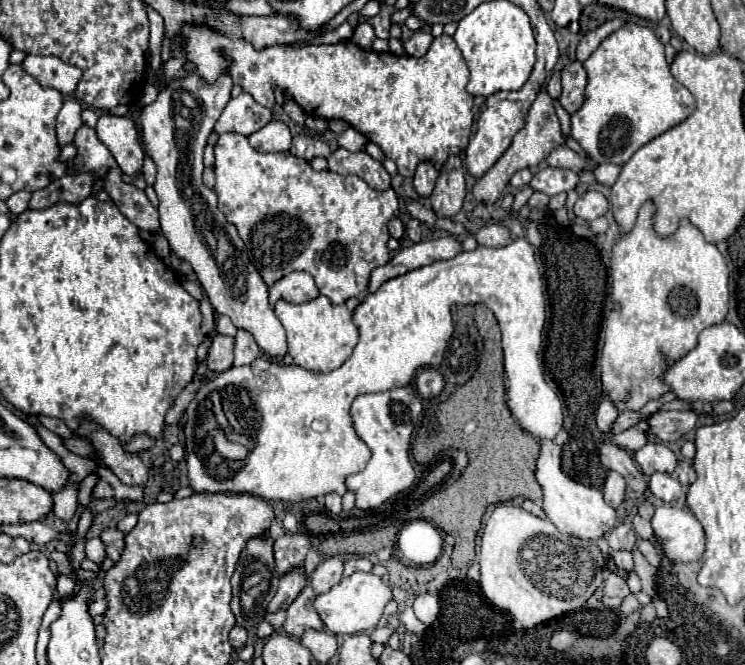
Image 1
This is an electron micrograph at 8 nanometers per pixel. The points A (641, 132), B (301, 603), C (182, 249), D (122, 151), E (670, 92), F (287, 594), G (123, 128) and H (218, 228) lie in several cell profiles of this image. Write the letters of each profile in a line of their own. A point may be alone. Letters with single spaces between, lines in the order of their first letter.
A E
B
C H
D G
F

